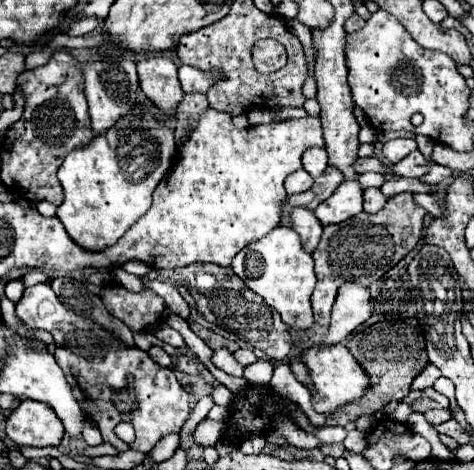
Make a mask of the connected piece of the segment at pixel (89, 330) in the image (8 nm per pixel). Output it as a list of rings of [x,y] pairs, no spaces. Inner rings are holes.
[[[39,283],[25,289],[21,301],[17,303],[17,317],[33,329],[45,329],[53,333],[53,337],[57,339],[55,359],[61,365],[67,381],[71,383],[73,395],[79,401],[83,413],[99,427],[103,441],[115,445],[119,451],[135,449],[141,453],[149,453],[161,437],[183,427],[189,415],[189,395],[177,381],[175,371],[157,365],[145,351],[123,345],[113,333],[105,331],[91,319],[83,319],[75,311],[67,309],[57,299],[49,283]],[[121,389],[135,391],[135,411],[117,411],[113,395]],[[121,421],[129,421],[135,427],[135,441],[131,445],[121,441],[113,431],[115,425]]]

